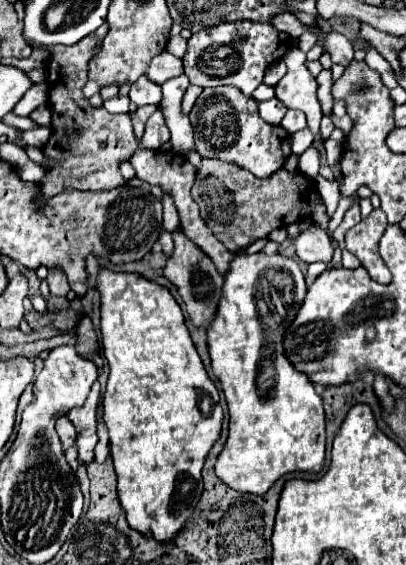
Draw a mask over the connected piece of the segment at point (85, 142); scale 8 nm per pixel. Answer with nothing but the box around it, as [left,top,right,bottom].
[38,23,140,197]

